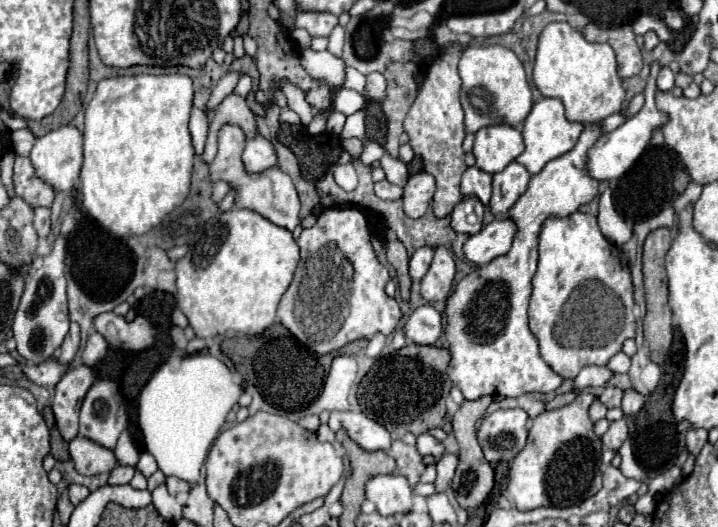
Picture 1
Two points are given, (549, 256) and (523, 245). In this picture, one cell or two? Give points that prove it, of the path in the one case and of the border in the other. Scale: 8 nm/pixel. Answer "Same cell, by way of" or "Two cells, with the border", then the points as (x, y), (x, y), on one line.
Two cells, with the border (529, 307), (533, 292), (532, 278), (537, 270), (539, 256), (538, 236), (540, 235), (542, 224), (550, 216), (566, 217), (579, 211)

